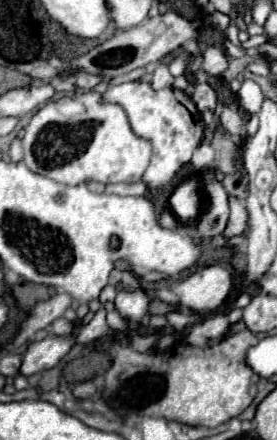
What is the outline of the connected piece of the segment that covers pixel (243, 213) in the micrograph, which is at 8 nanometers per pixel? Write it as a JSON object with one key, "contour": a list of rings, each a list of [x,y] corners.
{"contour":[[[229,196],[229,208],[231,208],[231,214],[229,214],[229,222],[227,222],[227,228],[223,232],[223,236],[231,238],[231,236],[241,236],[249,230],[249,216],[247,216],[247,208],[243,206],[243,202],[235,196]]]}

